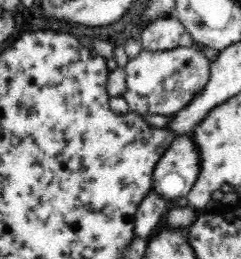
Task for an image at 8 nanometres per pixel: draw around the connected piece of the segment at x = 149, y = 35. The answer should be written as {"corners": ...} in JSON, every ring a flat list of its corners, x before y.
{"corners":[[169,17,154,20,142,32,138,41,144,51,168,51,186,46,196,49,200,45,184,30,178,20]]}

